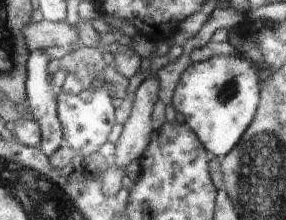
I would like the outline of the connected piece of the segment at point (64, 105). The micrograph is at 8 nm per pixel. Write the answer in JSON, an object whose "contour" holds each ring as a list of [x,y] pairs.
{"contour":[[[100,84],[93,89],[91,102],[84,102],[79,96],[58,93],[56,99],[57,116],[59,118],[63,143],[73,149],[77,159],[85,158],[106,143],[109,133],[116,124],[115,108],[113,107],[113,93],[109,84]]]}

